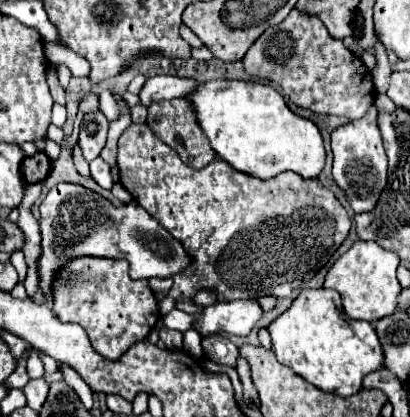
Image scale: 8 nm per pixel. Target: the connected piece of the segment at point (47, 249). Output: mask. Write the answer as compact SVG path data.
M77 184L53 186L39 206L41 218L41 256L37 260L39 288L47 302L53 300L53 280L59 270L75 258L123 258L129 262L129 276L139 278L171 278L191 264L181 242L177 242L155 218L151 218L137 202L115 208L109 200Z

